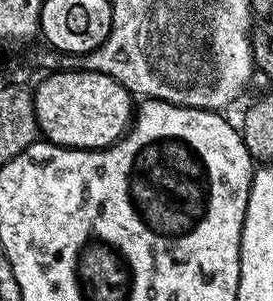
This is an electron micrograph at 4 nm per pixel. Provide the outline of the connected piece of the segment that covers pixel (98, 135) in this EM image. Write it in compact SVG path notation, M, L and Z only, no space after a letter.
M54 70L33 91L35 117L40 134L48 142L59 147L80 147L82 149L100 149L116 143L129 130L135 118L135 99L129 90L115 77L107 77L98 71Z

